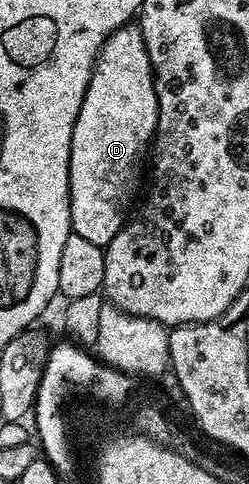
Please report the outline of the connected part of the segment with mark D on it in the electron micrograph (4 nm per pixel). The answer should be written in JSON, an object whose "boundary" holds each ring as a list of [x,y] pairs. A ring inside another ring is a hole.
{"boundary":[[[129,22],[101,46],[82,98],[82,110],[74,122],[68,167],[73,232],[101,246],[118,234],[137,199],[136,187],[142,184],[140,167],[145,167],[157,122],[158,98],[150,54],[139,27]]]}

